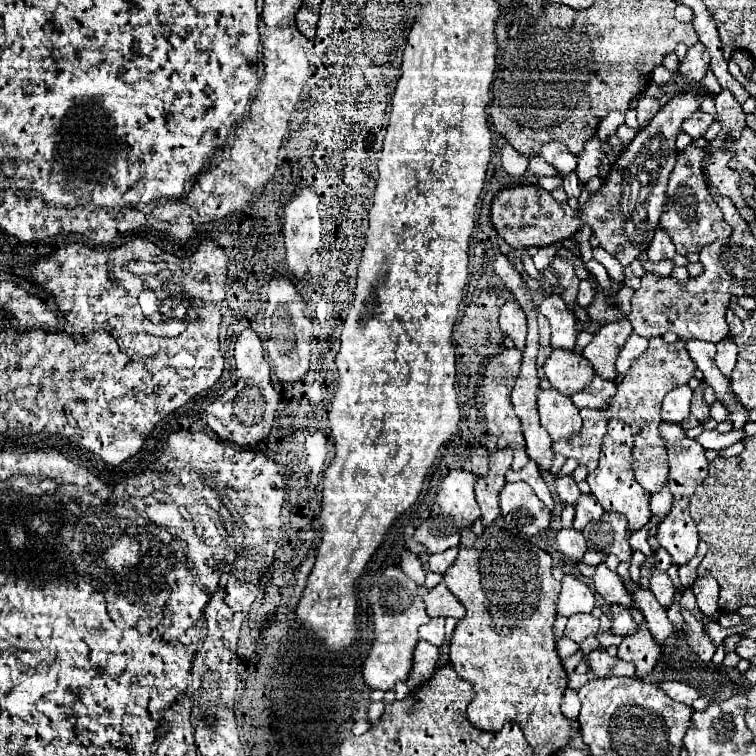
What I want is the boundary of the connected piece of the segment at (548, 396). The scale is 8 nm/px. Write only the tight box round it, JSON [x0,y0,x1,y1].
[537,388,583,440]

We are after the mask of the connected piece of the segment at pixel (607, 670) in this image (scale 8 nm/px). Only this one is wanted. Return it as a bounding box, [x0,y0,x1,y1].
[587,650,635,678]

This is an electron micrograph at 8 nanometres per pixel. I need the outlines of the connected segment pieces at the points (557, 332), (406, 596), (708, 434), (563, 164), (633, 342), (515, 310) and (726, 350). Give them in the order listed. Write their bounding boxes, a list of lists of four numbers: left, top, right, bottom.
[[539,294,577,350],[363,566,431,690],[697,430,745,450],[541,142,577,176],[615,334,647,380],[499,300,527,348],[715,334,737,378]]

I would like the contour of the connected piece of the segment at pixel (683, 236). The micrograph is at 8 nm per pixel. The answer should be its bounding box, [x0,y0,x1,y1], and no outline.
[659,142,731,256]

